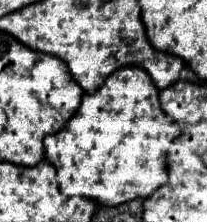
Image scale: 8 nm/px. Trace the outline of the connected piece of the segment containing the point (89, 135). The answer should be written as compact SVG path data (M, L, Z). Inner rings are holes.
M130 65L130 67L122 67L116 69L116 73L108 75L104 85L100 89L96 89L94 93L84 93L82 103L78 107L78 111L68 119L68 123L64 125L64 129L60 129L58 133L52 133L44 139L44 151L46 151L46 159L52 161L52 165L56 165L58 171L58 183L60 183L60 191L64 191L64 195L68 195L68 201L86 201L86 199L96 199L100 205L120 205L124 201L132 201L136 197L150 197L160 185L164 185L168 181L168 149L170 145L182 135L182 125L172 121L170 117L164 115L160 101L158 101L158 89L152 83L152 79L148 77L148 73L144 69L140 69L138 65Z

